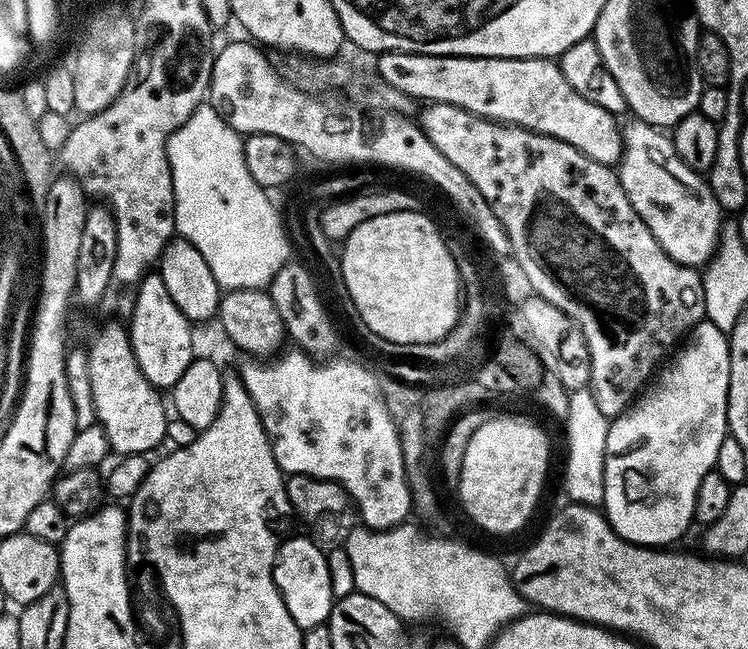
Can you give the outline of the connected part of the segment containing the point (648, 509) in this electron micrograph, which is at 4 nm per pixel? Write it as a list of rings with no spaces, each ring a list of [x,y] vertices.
[[[701,322],[696,325],[691,339],[683,345],[684,349],[681,347],[659,369],[658,375],[651,381],[647,391],[625,412],[620,413],[609,423],[606,434],[602,511],[619,536],[625,538],[644,536],[643,543],[648,546],[675,545],[672,543],[688,527],[693,527],[698,482],[702,482],[702,478],[706,478],[706,474],[715,469],[718,446],[722,446],[724,437],[729,435],[730,354],[728,353],[728,336],[722,330],[718,330],[718,326]]]

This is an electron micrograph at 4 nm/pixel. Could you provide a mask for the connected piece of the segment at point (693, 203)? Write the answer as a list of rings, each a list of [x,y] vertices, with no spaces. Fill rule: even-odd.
[[[633,119],[631,123],[625,123],[622,128],[627,149],[618,165],[622,190],[630,193],[638,218],[646,222],[650,234],[657,236],[658,246],[666,250],[671,260],[689,266],[707,265],[722,231],[720,203],[714,198],[707,179],[678,158],[671,139],[661,129],[644,120]]]

